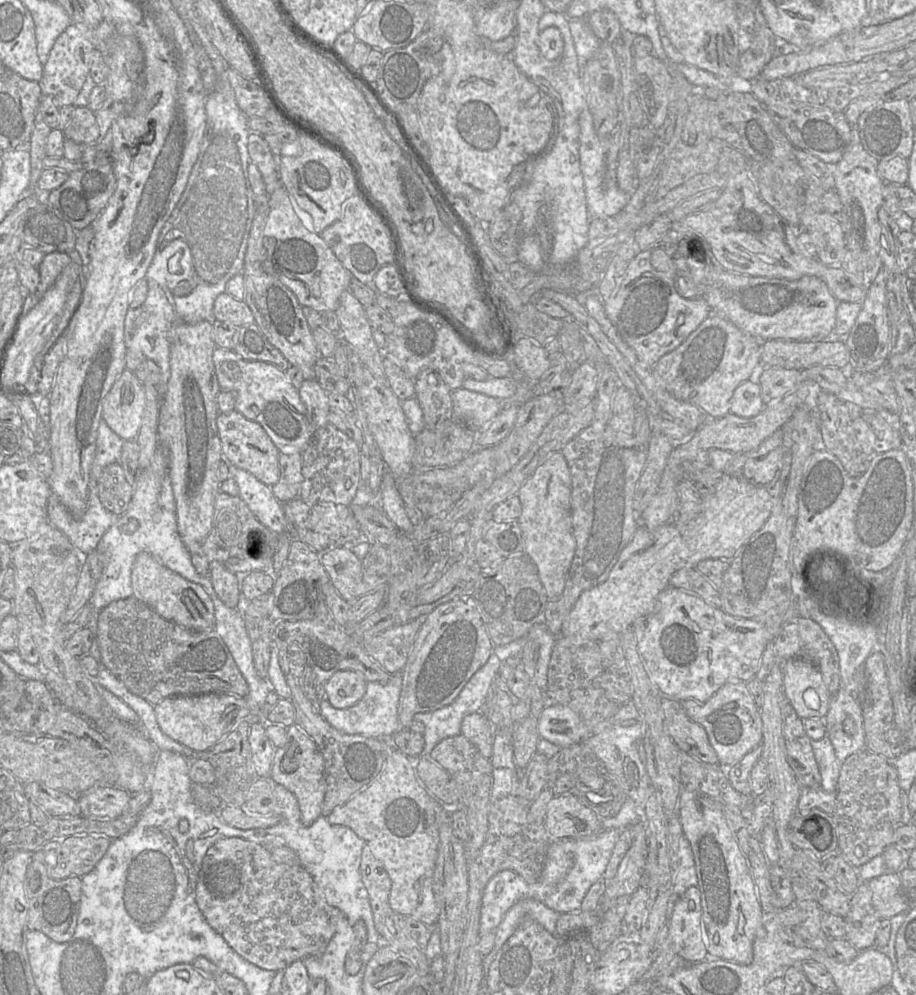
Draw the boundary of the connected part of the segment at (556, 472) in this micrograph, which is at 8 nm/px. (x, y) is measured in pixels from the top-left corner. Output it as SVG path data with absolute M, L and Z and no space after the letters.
M551 453L520 488L517 497L521 503L521 515L517 521L525 554L536 566L549 601L556 601L563 593L576 546L571 522L571 476L562 453Z

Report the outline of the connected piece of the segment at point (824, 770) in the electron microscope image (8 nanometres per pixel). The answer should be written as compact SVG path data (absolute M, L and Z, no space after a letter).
M829 736L817 741L812 740L811 744L822 778L821 788L826 792L836 792L842 766Z

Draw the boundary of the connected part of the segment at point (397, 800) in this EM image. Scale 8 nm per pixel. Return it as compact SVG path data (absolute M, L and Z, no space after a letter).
M390 743L379 774L326 816L330 824L352 829L381 862L391 879L392 910L431 928L436 927L440 915L432 886L439 845L437 811L442 806L420 784L413 760Z

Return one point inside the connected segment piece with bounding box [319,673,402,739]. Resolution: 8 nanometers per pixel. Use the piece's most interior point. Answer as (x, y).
(376, 715)

